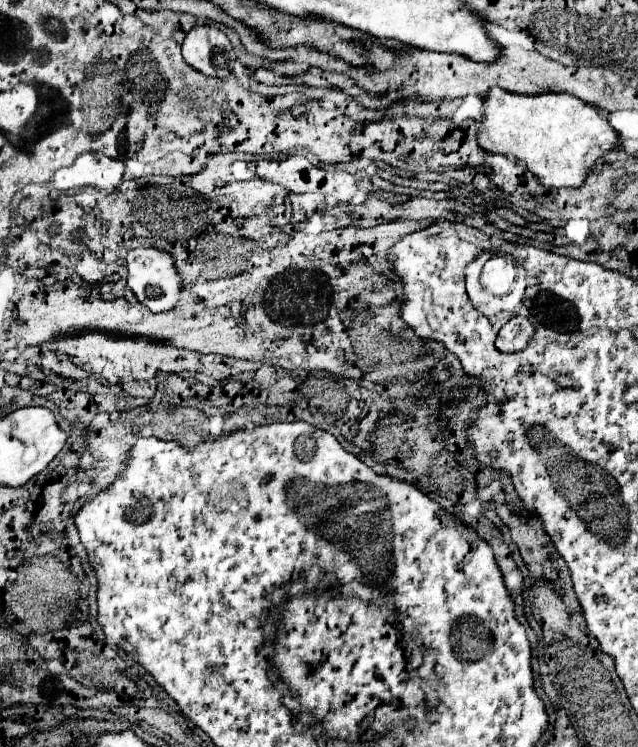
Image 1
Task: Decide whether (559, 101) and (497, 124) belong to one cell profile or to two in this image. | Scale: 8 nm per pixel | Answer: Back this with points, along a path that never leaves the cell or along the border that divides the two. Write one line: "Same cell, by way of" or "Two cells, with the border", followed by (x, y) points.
Same cell, by way of (532, 120)

